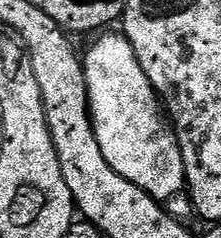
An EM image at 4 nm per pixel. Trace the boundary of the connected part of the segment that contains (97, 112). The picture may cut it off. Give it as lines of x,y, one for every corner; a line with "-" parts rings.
103,32
82,55
87,105
101,152
113,172
125,176
149,196
166,200
184,189
187,177
175,127
141,68
129,40
121,32

